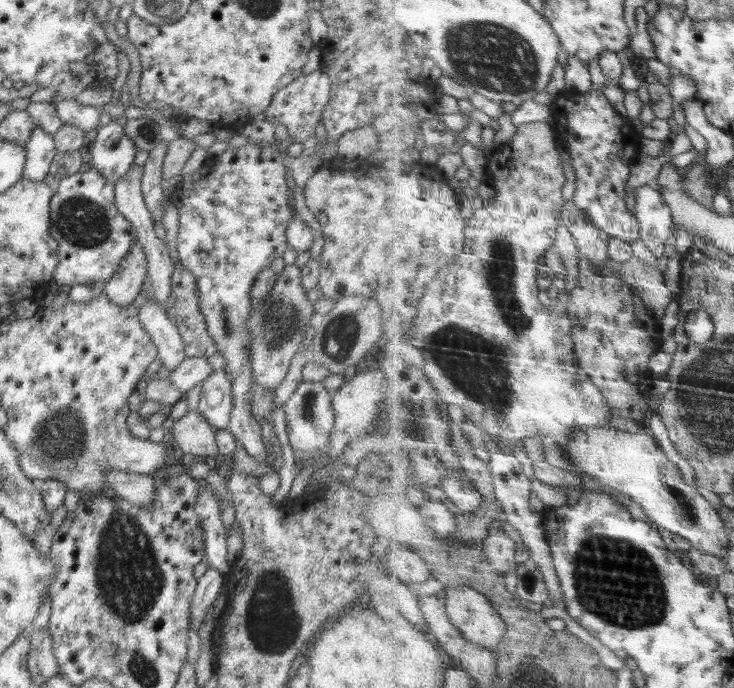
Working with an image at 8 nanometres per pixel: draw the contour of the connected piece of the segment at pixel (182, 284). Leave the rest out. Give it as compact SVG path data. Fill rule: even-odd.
M176 268L171 281L171 297L163 306L182 337L185 356L209 357L216 354L217 346L207 331L194 275L188 269Z

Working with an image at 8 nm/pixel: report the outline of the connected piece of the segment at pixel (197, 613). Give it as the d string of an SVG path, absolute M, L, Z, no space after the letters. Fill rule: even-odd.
M210 568L197 579L197 582L191 600L189 628L198 632L207 608L218 598L222 588L225 588L224 574Z

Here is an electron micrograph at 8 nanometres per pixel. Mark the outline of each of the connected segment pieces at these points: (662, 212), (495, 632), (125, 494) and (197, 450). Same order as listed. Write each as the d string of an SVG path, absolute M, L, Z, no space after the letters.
M644 185L638 188L636 201L642 238L648 249L660 259L666 254L666 242L673 239L675 234L672 207L658 186Z
M470 587L446 588L447 611L468 640L496 648L508 632L508 623L491 599Z
M110 470L108 474L104 474L104 481L108 483L111 494L128 500L138 508L148 510L154 504L155 490L158 486L149 475Z
M198 410L188 411L174 422L175 443L188 461L211 459L219 454L216 447L216 430Z

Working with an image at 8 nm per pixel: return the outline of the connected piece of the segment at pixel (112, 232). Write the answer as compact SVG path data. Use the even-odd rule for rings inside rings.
M92 168L86 172L77 172L73 175L65 174L58 181L55 193L50 201L50 236L58 244L58 264L53 272L56 285L86 284L90 282L106 282L116 272L124 255L130 251L137 232L133 230L131 222L115 206L115 190L98 170Z

